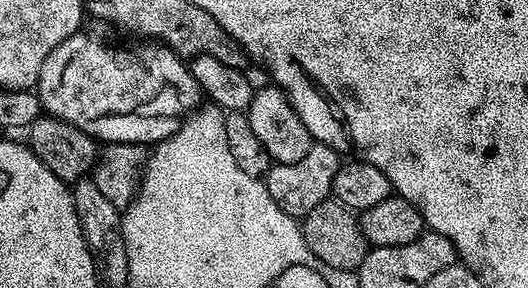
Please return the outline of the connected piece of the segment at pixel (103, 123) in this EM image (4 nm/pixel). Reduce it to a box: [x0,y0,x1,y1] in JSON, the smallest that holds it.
[37,28,201,144]

